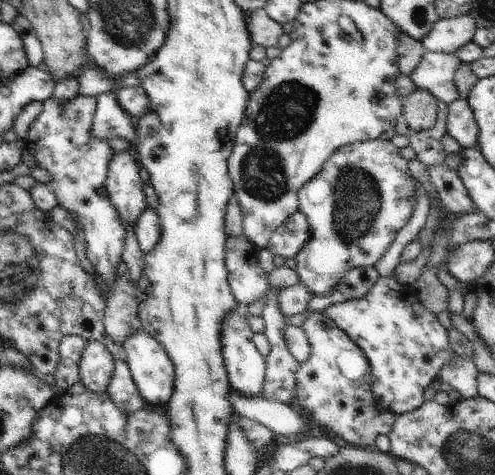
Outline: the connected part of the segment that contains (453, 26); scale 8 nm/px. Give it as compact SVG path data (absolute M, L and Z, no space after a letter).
M462 14L454 18L439 18L432 30L419 41L432 56L454 53L473 41L477 28L470 14Z

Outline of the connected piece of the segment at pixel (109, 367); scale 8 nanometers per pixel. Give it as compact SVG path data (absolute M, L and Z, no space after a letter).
M101 340L88 342L79 362L79 377L85 388L96 394L107 394L114 363L112 354Z

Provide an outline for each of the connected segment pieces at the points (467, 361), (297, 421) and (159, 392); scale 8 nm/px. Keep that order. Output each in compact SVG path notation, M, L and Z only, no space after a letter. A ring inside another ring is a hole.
M464 357L453 365L445 365L439 372L439 380L444 381L460 392L463 399L476 398L479 395L478 368L473 358Z
M230 389L229 398L236 413L242 417L260 422L260 424L268 427L274 434L295 436L299 439L308 436L308 432L310 432L310 420L308 420L308 417L304 418L304 416L300 416L296 412L299 411L297 407L292 408L292 406L282 404L282 402L278 402L278 400L270 400L270 398L264 396L264 393L260 394L260 396L242 396L242 394L238 394L238 392L234 392L234 390Z
M140 329L126 340L124 350L126 350L125 361L130 369L132 380L146 406L165 410L174 392L175 370L168 353L162 348L162 344L158 344L158 340L154 340L149 332Z

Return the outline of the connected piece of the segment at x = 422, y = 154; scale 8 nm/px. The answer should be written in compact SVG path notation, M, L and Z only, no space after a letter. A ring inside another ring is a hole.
M438 100L437 119L432 128L408 135L409 145L414 150L417 159L425 166L442 166L446 162L446 152L442 140L447 133L447 104Z

